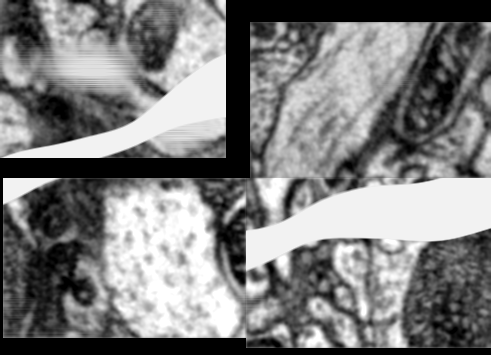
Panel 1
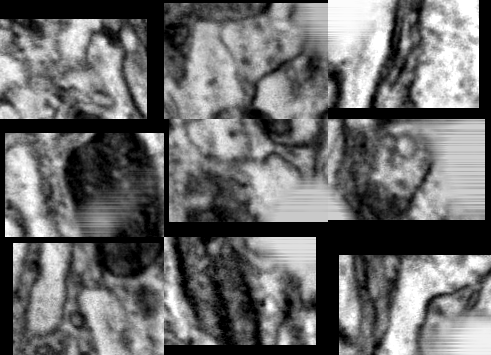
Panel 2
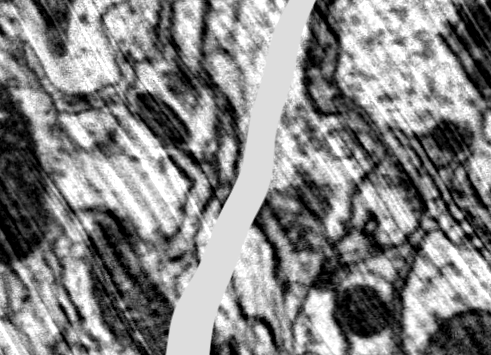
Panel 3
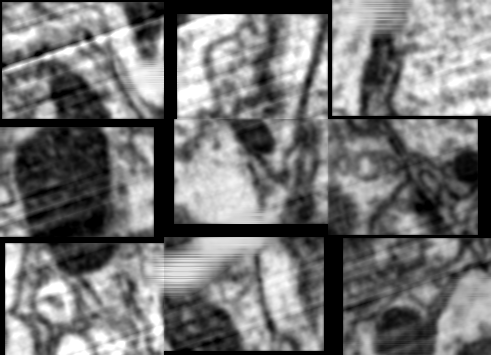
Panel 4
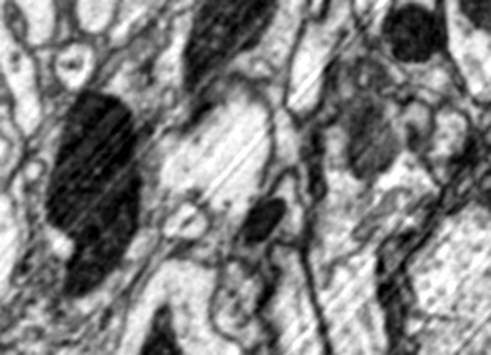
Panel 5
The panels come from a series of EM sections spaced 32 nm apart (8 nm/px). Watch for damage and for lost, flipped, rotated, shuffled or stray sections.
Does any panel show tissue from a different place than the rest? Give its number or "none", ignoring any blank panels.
1

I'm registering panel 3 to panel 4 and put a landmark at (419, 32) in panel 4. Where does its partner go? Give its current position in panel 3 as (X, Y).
(354, 6)

